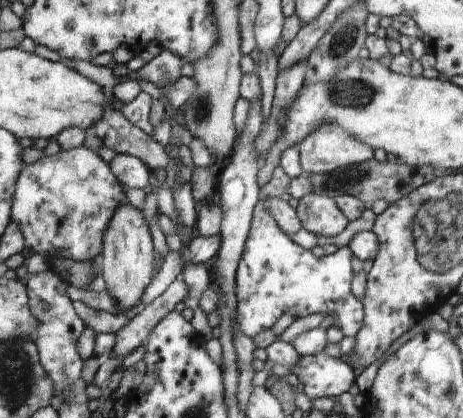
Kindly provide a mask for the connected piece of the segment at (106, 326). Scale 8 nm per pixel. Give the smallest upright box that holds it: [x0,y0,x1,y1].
[72,300,145,334]

